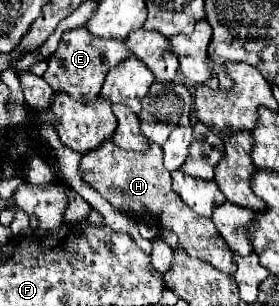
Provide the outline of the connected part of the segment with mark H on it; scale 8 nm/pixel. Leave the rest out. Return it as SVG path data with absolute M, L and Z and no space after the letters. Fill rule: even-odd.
M106 141L98 153L82 155L80 159L80 177L86 185L90 185L94 191L98 191L102 197L106 197L112 205L126 205L126 215L140 223L140 219L148 227L168 229L174 231L180 239L182 249L190 257L208 261L218 271L234 275L234 261L230 255L230 249L226 249L226 241L218 237L218 231L214 229L214 223L206 217L198 217L174 191L172 191L172 179L170 173L164 169L162 163L162 149L156 143L150 143L148 153L132 153L116 147L112 141Z

